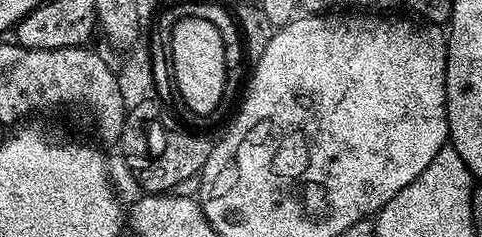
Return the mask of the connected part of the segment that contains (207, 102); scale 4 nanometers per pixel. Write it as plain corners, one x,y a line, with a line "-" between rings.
180,17
170,31
170,59
172,61
172,82
176,96
193,113
205,117
221,109
225,90
225,56
223,35
207,19

